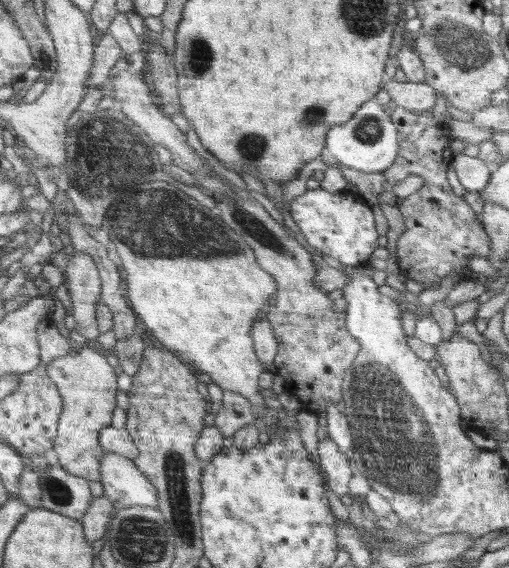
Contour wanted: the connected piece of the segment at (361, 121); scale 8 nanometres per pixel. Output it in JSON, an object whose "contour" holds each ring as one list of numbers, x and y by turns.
{"contour":[[380,99,368,100,356,111,356,119,332,127,327,134,327,147,330,157,338,163,366,173,388,170,399,159,399,128,392,119,388,105]]}

